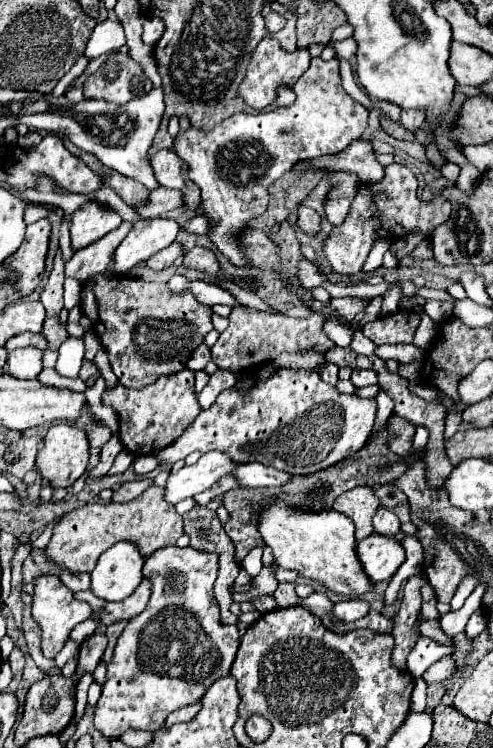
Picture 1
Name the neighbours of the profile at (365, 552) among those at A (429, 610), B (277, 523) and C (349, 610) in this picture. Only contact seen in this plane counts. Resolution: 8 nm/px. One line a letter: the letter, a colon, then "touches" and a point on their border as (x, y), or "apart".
A: apart
B: touches (362, 564)
C: apart

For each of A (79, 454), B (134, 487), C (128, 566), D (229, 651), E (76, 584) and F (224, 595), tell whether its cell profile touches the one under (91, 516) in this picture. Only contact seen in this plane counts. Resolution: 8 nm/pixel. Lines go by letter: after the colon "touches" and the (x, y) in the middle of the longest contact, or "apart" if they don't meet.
A: apart
B: touches (134, 498)
C: touches (114, 544)
D: touches (158, 548)
E: touches (74, 572)
F: touches (183, 523)

